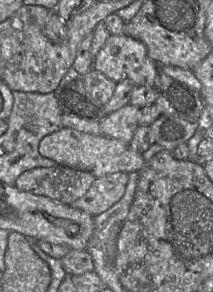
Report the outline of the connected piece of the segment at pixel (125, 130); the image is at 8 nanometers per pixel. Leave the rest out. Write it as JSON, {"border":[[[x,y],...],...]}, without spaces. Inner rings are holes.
{"border":[[[129,103],[106,115],[99,121],[101,135],[130,144],[139,126],[141,113],[142,108]]]}

